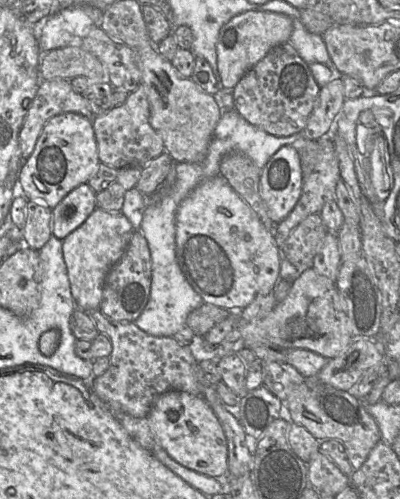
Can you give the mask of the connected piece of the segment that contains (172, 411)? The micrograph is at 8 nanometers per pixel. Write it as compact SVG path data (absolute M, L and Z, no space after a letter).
M168 391L157 398L148 416L149 427L169 456L195 472L225 477L228 470L228 444L220 421L202 396Z

